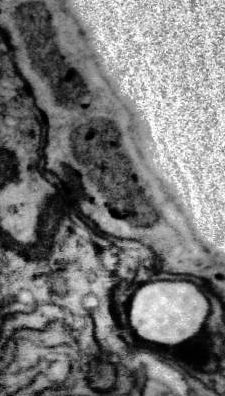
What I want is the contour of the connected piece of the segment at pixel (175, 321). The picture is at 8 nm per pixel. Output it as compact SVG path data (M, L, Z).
M149 281L129 301L129 325L139 339L163 347L177 347L201 333L209 317L209 299L191 281Z

